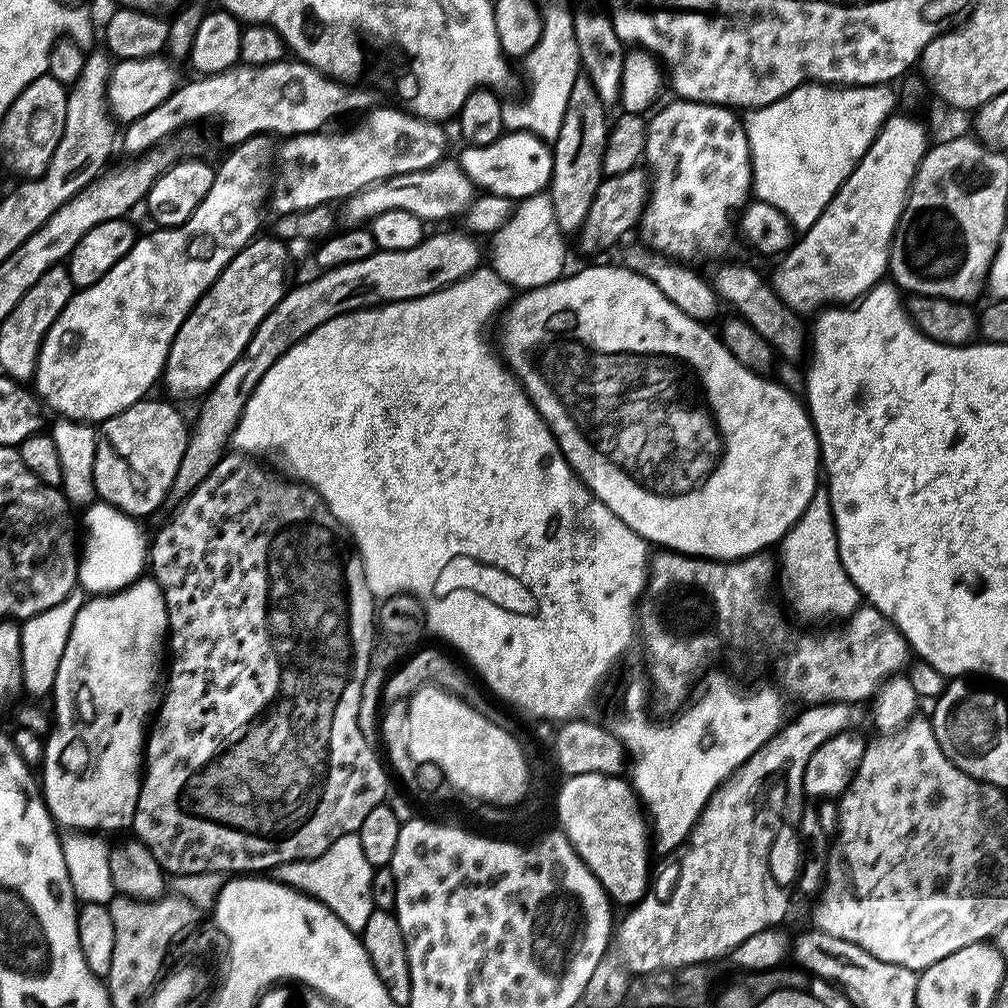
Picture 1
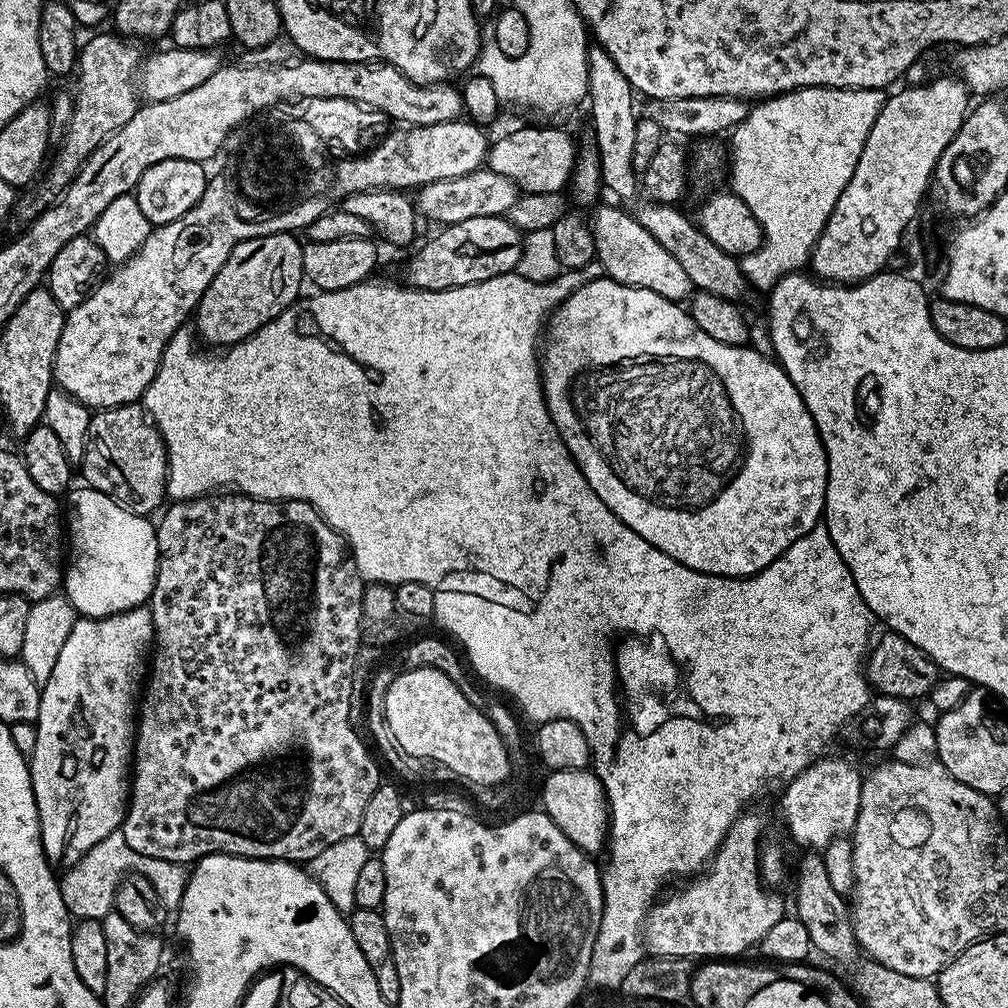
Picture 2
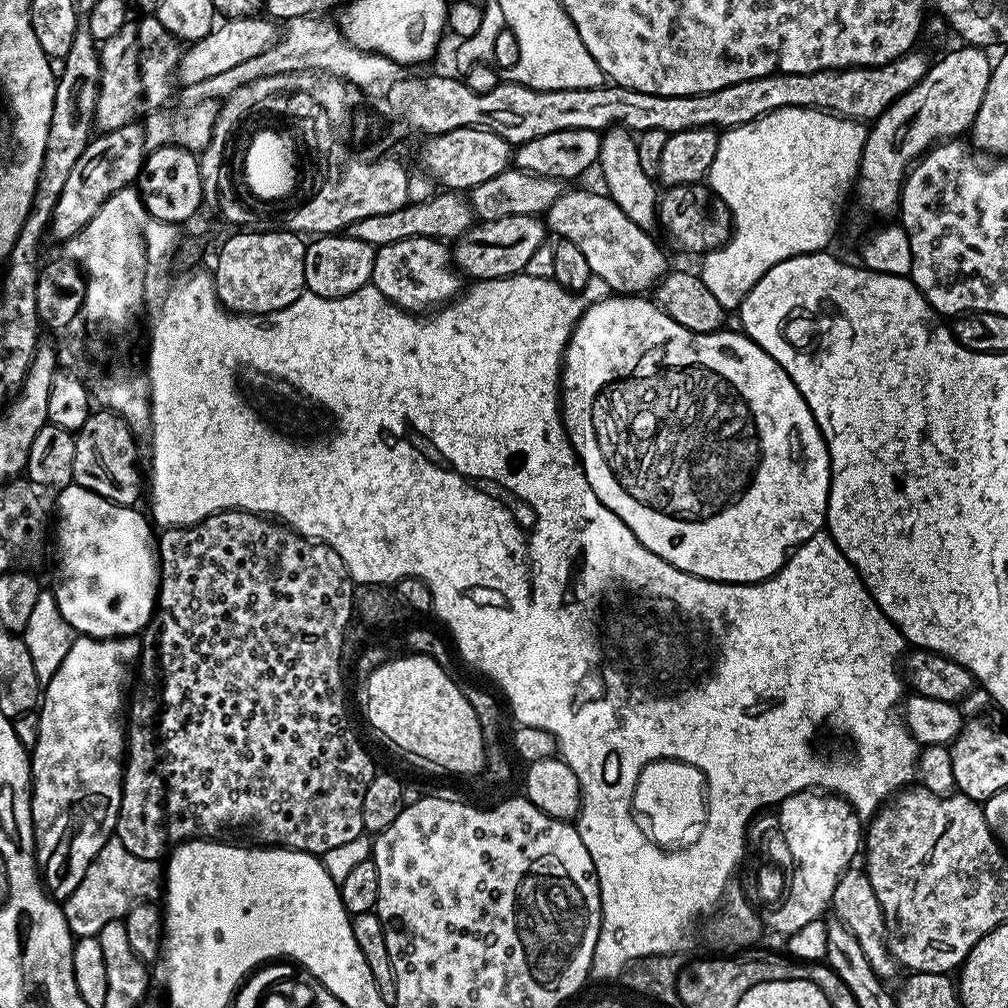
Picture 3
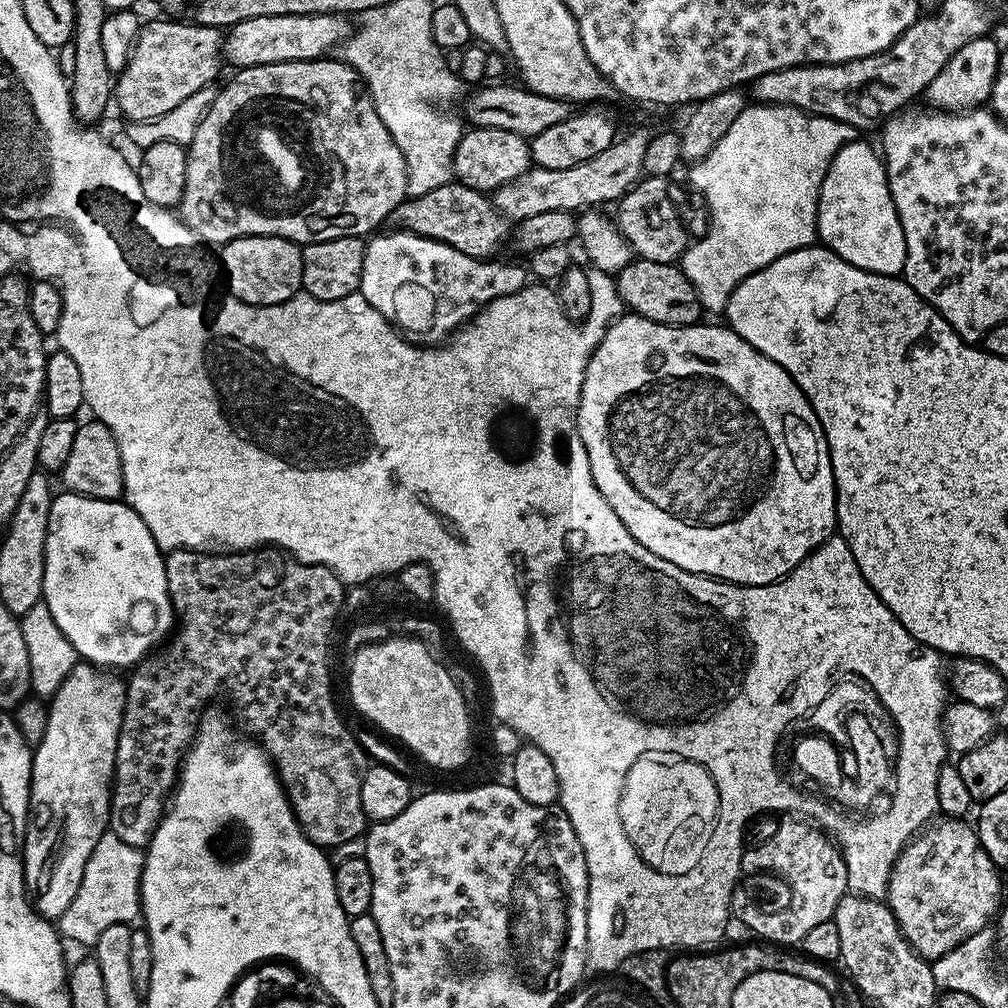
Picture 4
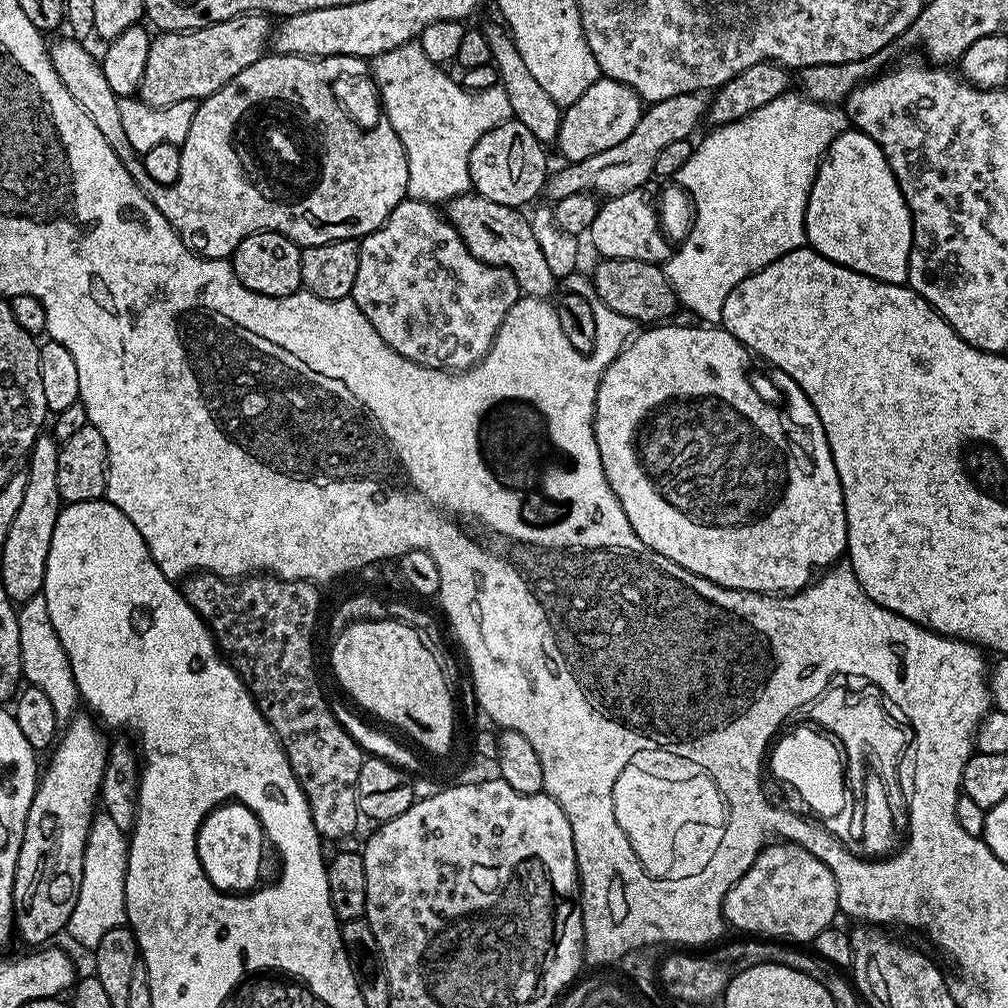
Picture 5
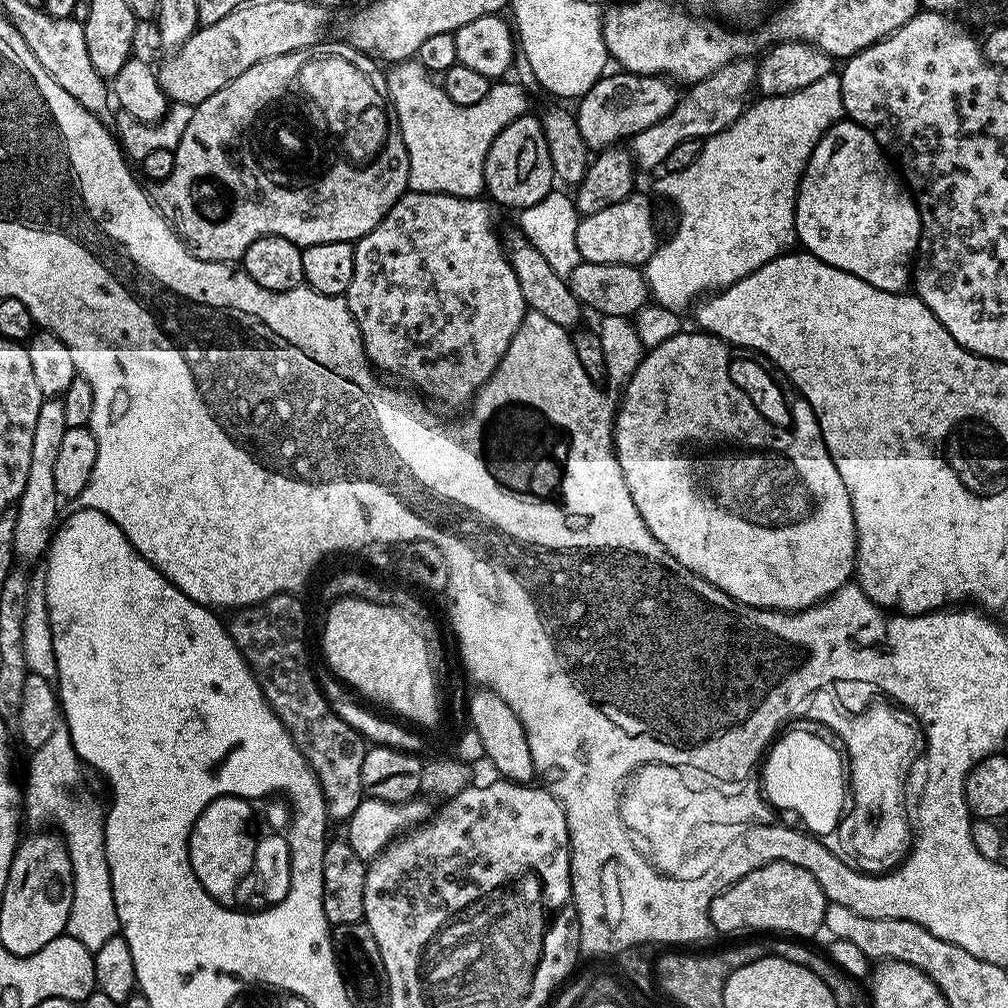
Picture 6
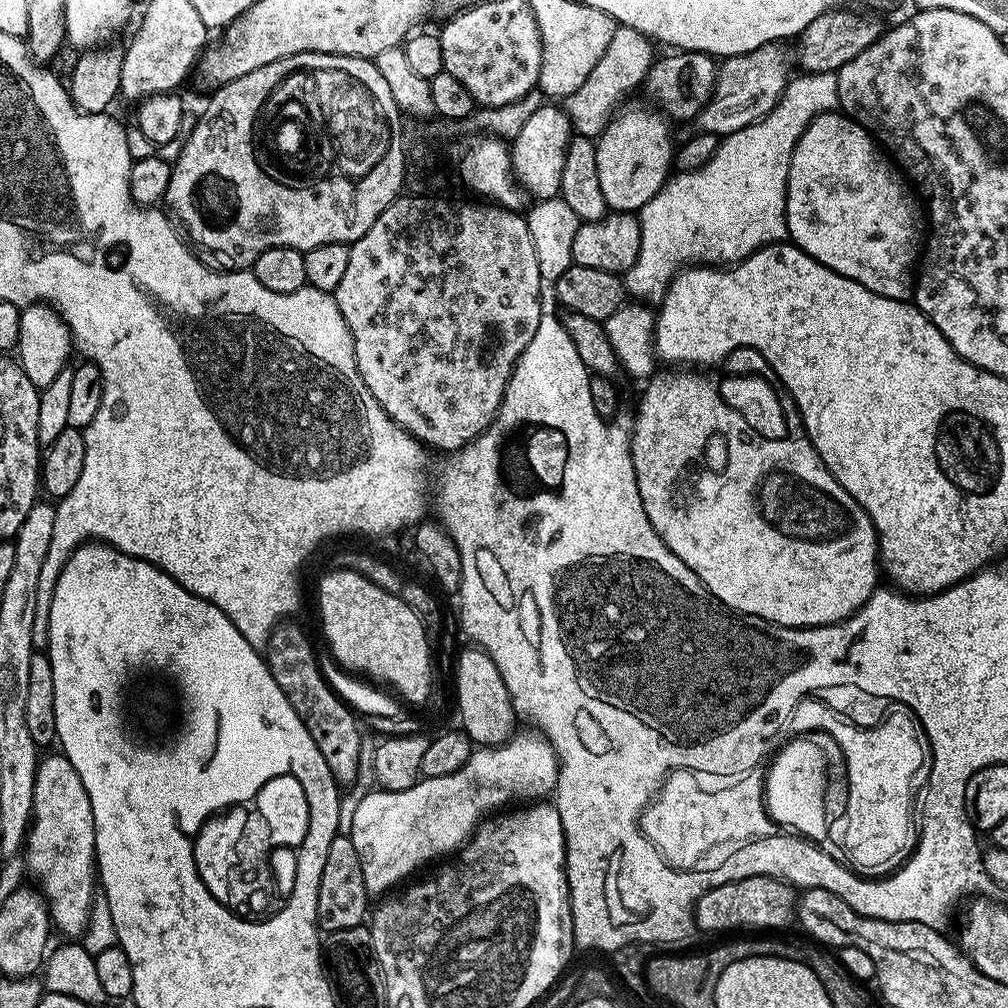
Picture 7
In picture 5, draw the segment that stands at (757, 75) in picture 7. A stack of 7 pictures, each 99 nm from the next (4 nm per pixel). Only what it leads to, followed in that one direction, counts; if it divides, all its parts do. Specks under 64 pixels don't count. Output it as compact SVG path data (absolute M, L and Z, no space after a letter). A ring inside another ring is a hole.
M687 92L657 104L648 104L641 113L638 126L630 130L626 142L618 142L618 146L610 146L610 150L602 150L602 154L594 154L594 158L586 158L577 164L565 163L561 172L553 171L548 177L546 196L552 202L579 192L591 192L607 198L645 187L648 179L653 179L654 162L658 162L660 151L670 146L670 142L689 139L700 120L702 124L705 119L709 103L705 93Z

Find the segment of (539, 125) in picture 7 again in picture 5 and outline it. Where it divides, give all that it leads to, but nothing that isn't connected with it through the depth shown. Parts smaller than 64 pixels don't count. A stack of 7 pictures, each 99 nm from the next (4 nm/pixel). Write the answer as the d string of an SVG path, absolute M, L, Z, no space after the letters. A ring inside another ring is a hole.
M514 118L498 125L479 138L469 158L471 187L490 202L502 202L502 206L523 209L536 195L545 191L550 175L545 145L540 143L522 122Z

